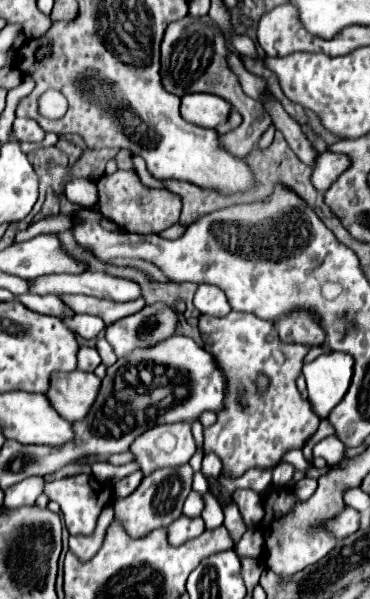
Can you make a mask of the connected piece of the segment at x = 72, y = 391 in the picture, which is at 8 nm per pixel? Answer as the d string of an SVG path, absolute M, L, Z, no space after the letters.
M56 372L52 376L52 388L46 392L50 404L64 416L64 420L82 420L92 402L96 400L100 388L100 378L90 372Z

